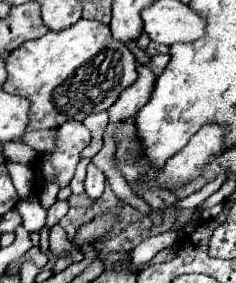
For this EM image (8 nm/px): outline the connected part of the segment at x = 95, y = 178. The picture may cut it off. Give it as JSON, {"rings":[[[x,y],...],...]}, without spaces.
{"rings":[[[88,164],[88,174],[86,174],[86,194],[92,198],[92,200],[98,200],[98,196],[102,196],[104,192],[104,186],[106,186],[106,176],[104,172],[96,166],[96,164]]]}

